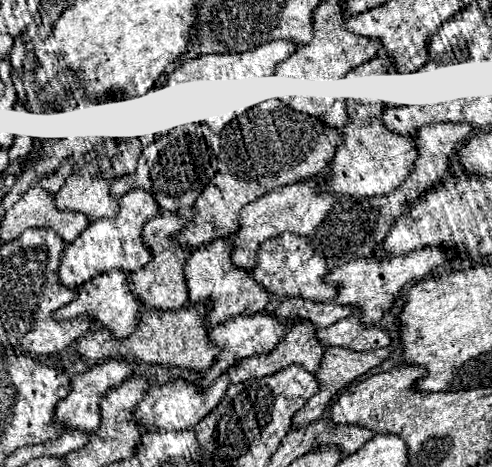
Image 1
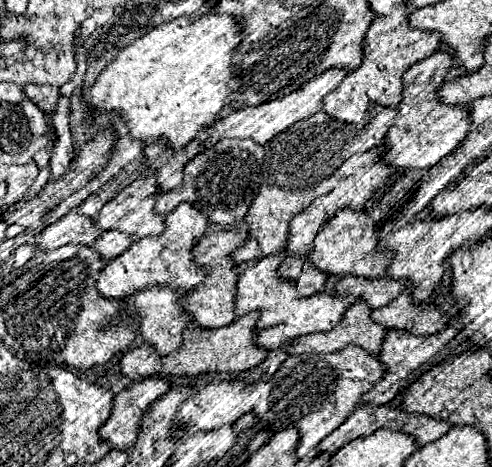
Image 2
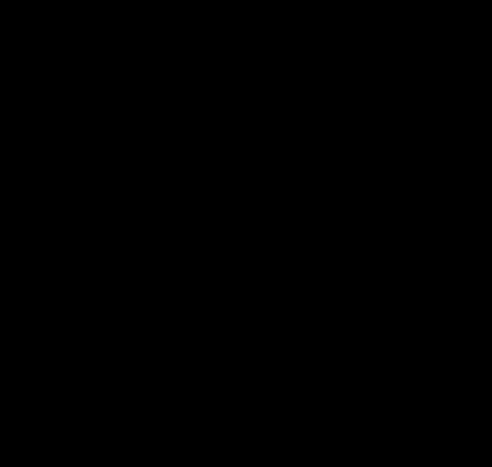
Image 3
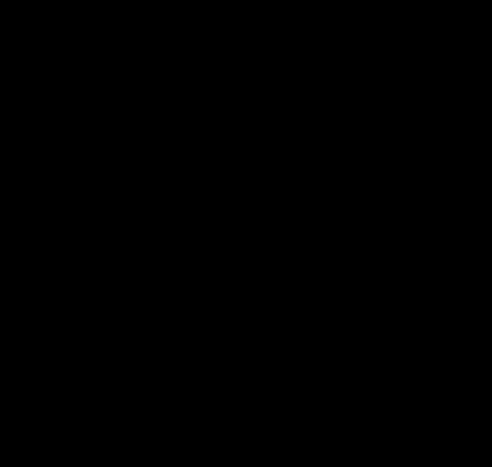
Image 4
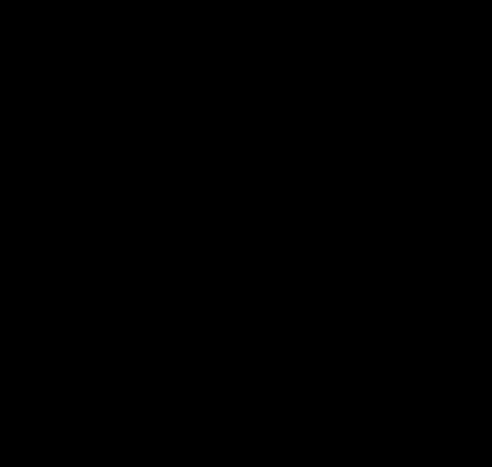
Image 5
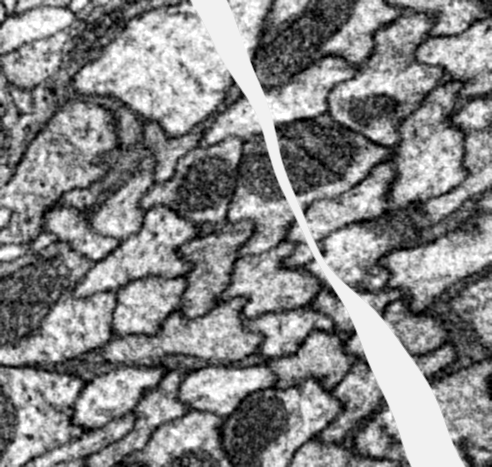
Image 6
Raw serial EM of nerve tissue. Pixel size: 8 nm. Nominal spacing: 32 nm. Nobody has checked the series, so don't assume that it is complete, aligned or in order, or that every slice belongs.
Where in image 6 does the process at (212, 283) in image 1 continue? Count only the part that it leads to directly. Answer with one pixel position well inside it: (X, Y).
(271, 288)

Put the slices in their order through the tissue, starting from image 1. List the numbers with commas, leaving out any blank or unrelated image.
1, 2, 6

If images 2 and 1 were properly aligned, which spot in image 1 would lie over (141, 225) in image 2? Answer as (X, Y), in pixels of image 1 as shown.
(101, 204)

